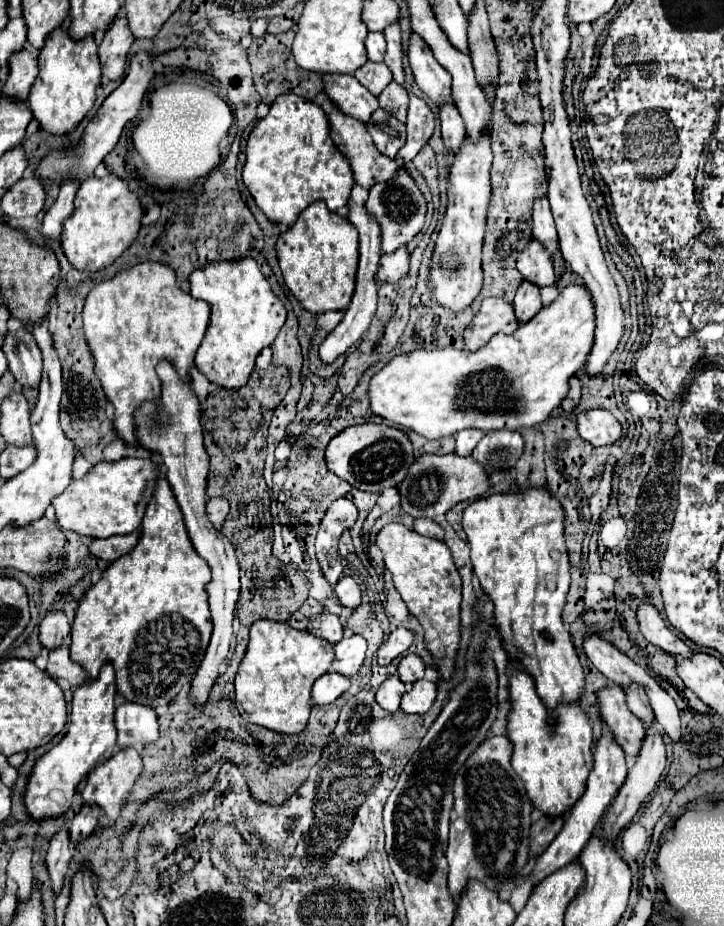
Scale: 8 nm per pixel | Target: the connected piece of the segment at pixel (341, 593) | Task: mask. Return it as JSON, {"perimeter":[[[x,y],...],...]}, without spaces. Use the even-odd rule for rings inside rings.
{"perimeter":[[[344,576],[336,584],[336,594],[338,594],[338,602],[342,606],[346,606],[346,608],[358,608],[360,606],[360,588],[350,576]]]}

